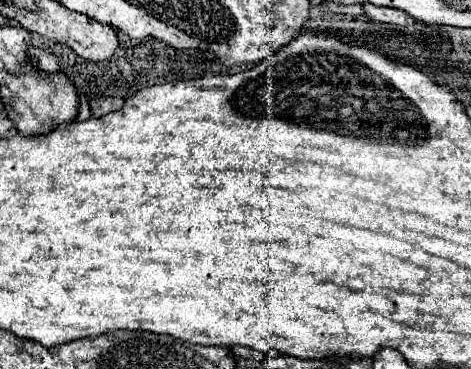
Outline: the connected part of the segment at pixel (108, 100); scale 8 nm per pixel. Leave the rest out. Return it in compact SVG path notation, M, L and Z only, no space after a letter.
M100 95L90 101L90 111L94 117L102 117L106 113L112 113L124 105L124 97L112 97L112 95Z

